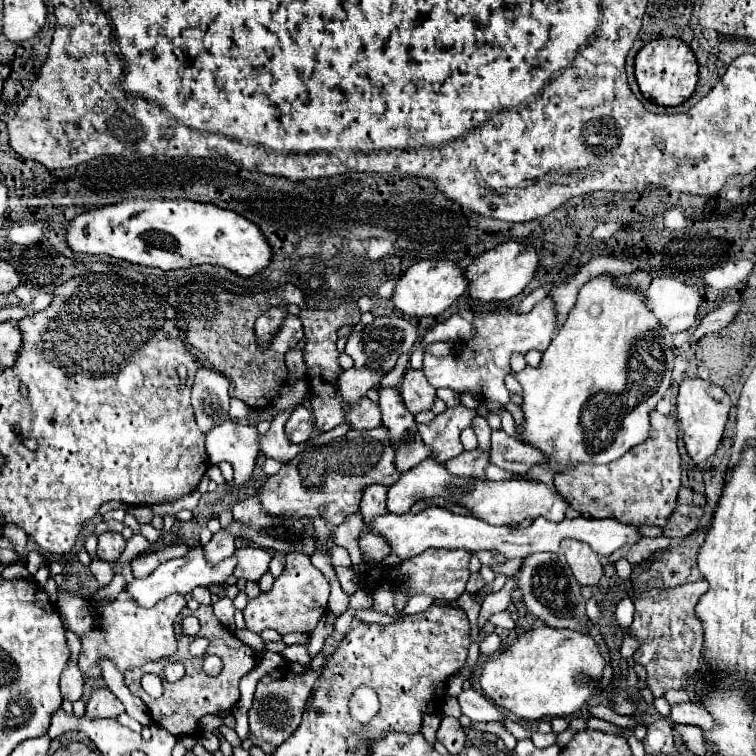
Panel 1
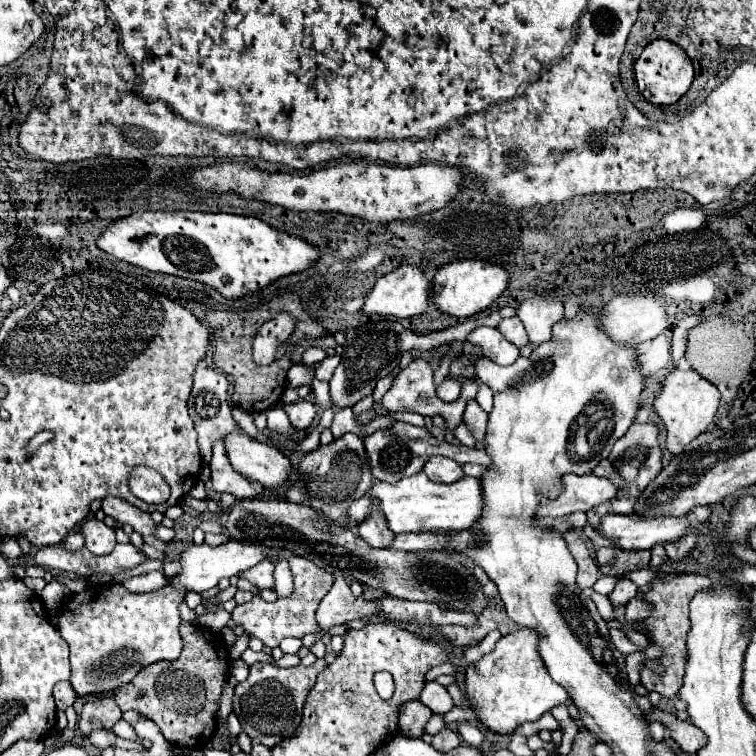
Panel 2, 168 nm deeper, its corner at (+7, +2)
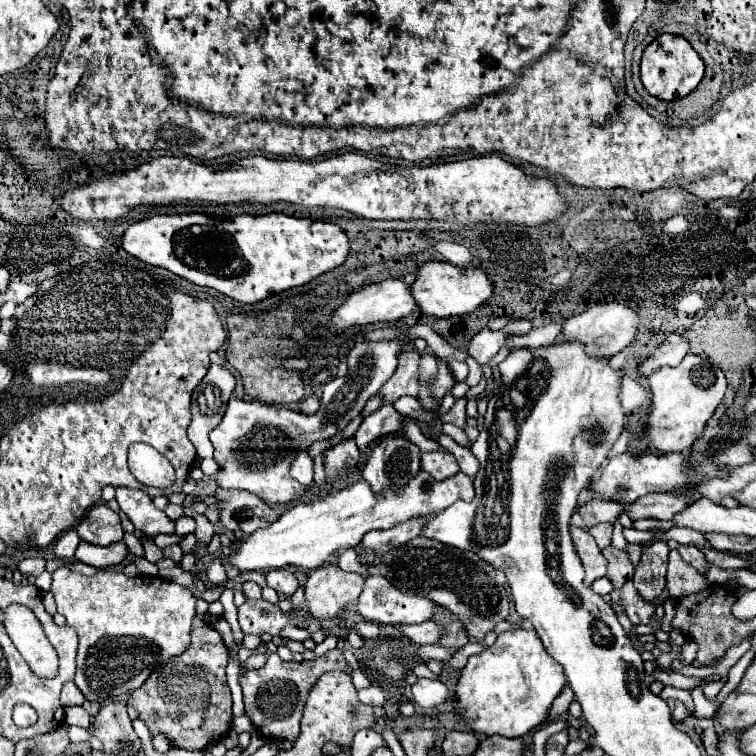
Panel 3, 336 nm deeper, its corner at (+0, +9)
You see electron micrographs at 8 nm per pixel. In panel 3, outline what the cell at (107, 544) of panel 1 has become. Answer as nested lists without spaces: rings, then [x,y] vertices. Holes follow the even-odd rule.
[[[103,503],[95,505],[79,521],[75,531],[83,541],[95,545],[111,545],[115,541],[123,541],[123,527],[119,523],[119,515]]]

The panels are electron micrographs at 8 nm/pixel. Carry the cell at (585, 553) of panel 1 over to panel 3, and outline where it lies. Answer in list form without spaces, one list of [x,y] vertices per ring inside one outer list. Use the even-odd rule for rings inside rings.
[[[571,525],[571,539],[573,539],[575,551],[585,567],[585,585],[589,587],[595,579],[599,579],[607,573],[607,559],[599,551],[599,547],[589,531]]]

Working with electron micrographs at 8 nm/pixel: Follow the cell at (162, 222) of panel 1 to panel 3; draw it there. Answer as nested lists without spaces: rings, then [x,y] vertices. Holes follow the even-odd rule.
[[[183,213],[157,215],[131,225],[123,235],[123,249],[145,263],[163,267],[195,285],[217,289],[219,293],[241,303],[259,303],[269,295],[305,285],[311,279],[343,265],[349,255],[349,237],[339,225],[313,219],[297,219],[283,213],[269,213],[259,217],[239,215],[233,219],[213,219],[201,213]]]

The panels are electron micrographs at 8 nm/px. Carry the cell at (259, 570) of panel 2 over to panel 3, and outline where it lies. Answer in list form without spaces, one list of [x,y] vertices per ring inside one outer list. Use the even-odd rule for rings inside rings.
[[[271,569],[265,577],[267,577],[267,585],[271,589],[275,589],[277,593],[293,595],[297,591],[297,587],[299,587],[297,577],[287,569]]]

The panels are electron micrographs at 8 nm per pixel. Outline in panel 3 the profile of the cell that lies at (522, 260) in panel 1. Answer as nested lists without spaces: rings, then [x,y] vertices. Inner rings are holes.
[[[429,261],[423,263],[417,271],[415,281],[409,287],[417,307],[431,317],[439,317],[439,319],[449,319],[449,317],[459,317],[459,315],[467,315],[473,313],[483,301],[487,301],[493,293],[493,283],[489,281],[489,277],[485,275],[483,269],[463,269],[451,263],[439,263],[439,261]]]

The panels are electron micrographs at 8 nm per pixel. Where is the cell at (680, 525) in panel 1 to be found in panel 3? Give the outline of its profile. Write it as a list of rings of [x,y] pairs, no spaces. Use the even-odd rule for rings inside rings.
[[[685,545],[685,547],[679,547],[679,553],[681,553],[681,557],[683,557],[685,563],[689,563],[691,567],[695,567],[701,575],[707,575],[707,571],[709,571],[709,563],[707,563],[705,555],[703,555],[697,547],[693,547],[693,545]]]

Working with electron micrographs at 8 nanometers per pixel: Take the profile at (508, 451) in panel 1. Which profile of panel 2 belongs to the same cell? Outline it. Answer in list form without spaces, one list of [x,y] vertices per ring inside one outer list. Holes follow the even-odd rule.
[[[392,422],[390,428],[376,430],[374,434],[364,438],[364,444],[368,448],[368,458],[370,458],[372,472],[374,472],[376,480],[388,482],[388,484],[394,484],[398,480],[402,480],[404,476],[412,476],[412,474],[420,472],[424,468],[424,464],[428,462],[428,458],[434,456],[434,454],[448,456],[448,458],[452,458],[460,464],[466,464],[466,462],[484,464],[484,466],[492,464],[492,456],[486,450],[468,448],[468,446],[462,446],[462,444],[454,446],[454,444],[448,444],[444,440],[436,440],[426,428],[416,428],[416,426],[406,424],[406,422]]]

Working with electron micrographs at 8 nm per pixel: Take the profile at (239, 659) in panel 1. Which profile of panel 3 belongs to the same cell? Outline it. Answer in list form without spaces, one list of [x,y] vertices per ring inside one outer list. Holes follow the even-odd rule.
[[[201,625],[191,631],[191,643],[189,647],[179,655],[177,659],[181,665],[161,665],[151,673],[151,677],[143,683],[141,689],[131,693],[129,705],[133,705],[139,713],[139,719],[149,727],[149,733],[155,737],[157,733],[165,735],[173,747],[187,749],[187,751],[203,751],[211,741],[221,739],[229,729],[233,721],[231,713],[231,691],[225,679],[225,667],[229,661],[229,651],[223,643],[223,637],[211,627]]]

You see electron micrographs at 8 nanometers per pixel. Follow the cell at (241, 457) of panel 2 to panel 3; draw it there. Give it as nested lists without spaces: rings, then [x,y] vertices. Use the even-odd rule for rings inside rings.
[[[299,453],[291,465],[291,475],[307,487],[313,485],[313,459],[307,453]]]

